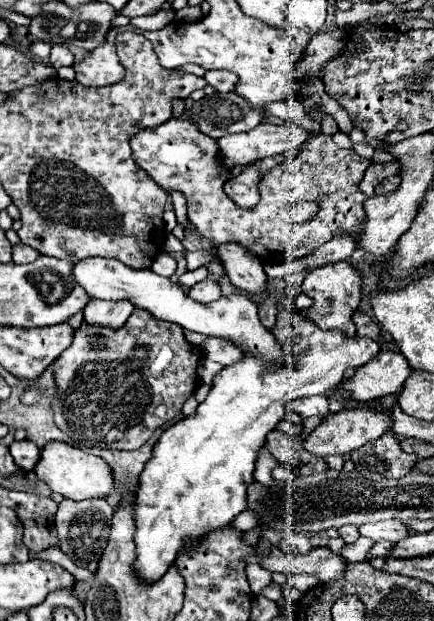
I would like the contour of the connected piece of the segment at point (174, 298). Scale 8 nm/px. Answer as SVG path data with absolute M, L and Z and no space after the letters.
M85 257L81 261L75 261L73 277L91 299L109 299L109 301L129 299L131 303L135 303L135 307L147 309L155 317L173 321L173 323L181 325L183 329L231 339L243 351L255 353L255 355L259 355L259 359L263 359L267 363L273 363L273 365L287 363L287 367L293 363L293 357L289 355L289 351L283 351L283 347L263 327L263 323L257 317L255 301L245 293L233 293L229 297L221 297L207 305L195 303L177 283L171 283L169 279L159 277L149 269L131 269L115 259L105 259L105 257Z

